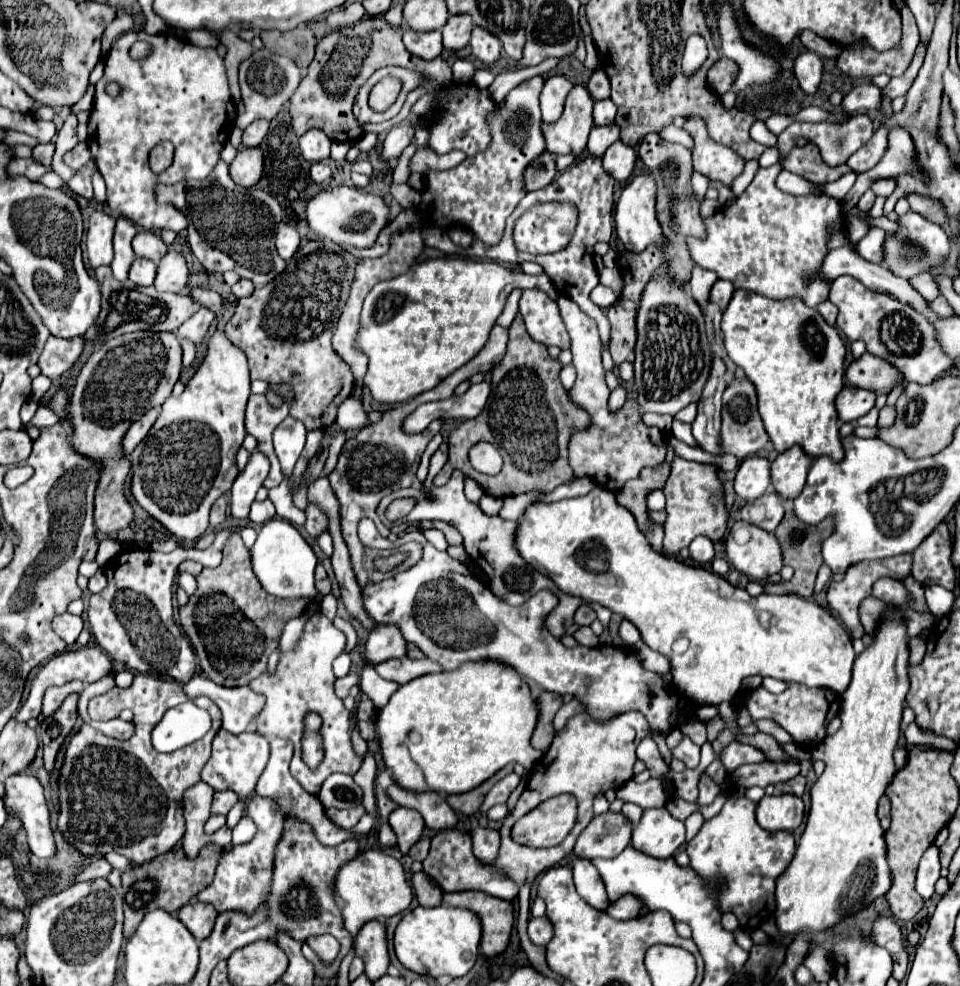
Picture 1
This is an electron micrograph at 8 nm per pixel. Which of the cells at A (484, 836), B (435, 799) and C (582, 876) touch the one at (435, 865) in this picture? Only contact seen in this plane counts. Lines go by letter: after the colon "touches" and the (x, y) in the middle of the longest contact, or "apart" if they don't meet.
A: touches (474, 853)
B: touches (443, 830)
C: apart

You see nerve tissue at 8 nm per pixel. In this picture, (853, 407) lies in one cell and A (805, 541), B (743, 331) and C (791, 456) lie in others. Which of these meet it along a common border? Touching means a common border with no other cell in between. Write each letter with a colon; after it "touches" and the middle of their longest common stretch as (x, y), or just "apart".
A: apart
B: touches (835, 406)
C: apart

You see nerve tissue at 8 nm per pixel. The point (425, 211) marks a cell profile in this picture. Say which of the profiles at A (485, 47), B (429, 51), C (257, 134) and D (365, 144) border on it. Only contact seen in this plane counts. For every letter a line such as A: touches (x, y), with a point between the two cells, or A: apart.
A: apart
B: apart
C: apart
D: apart

